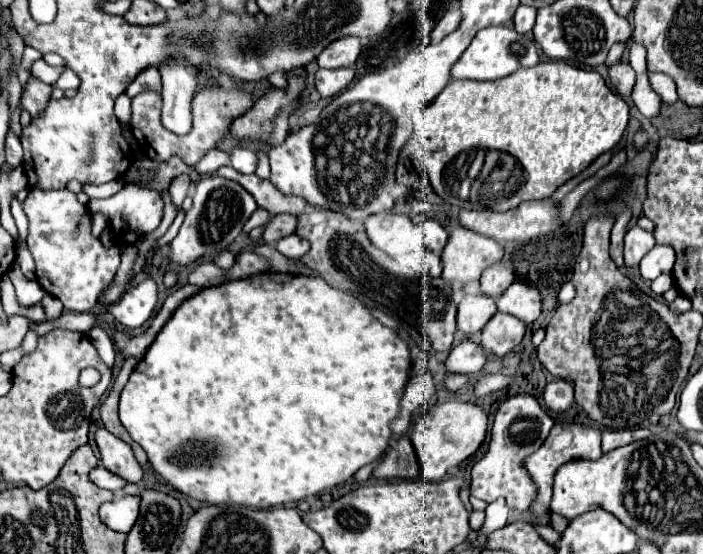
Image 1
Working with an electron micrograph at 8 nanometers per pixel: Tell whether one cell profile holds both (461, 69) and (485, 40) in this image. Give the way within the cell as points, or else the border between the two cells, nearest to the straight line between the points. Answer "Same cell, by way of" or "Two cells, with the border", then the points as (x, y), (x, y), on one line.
Same cell, by way of (482, 68), (493, 48)

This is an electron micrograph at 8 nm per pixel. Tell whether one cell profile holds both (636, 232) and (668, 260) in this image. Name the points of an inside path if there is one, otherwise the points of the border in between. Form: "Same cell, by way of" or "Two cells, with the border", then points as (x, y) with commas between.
Two cells, with the border (637, 269), (640, 264), (640, 261), (642, 261), (642, 259), (644, 258), (644, 255), (646, 255), (646, 253), (649, 253), (657, 244)

